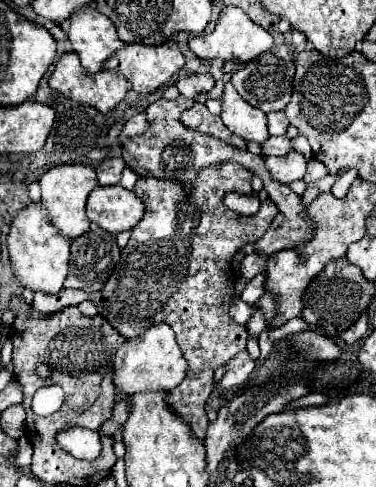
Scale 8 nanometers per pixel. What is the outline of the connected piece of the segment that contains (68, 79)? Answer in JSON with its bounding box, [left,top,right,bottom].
[48,52,130,114]

